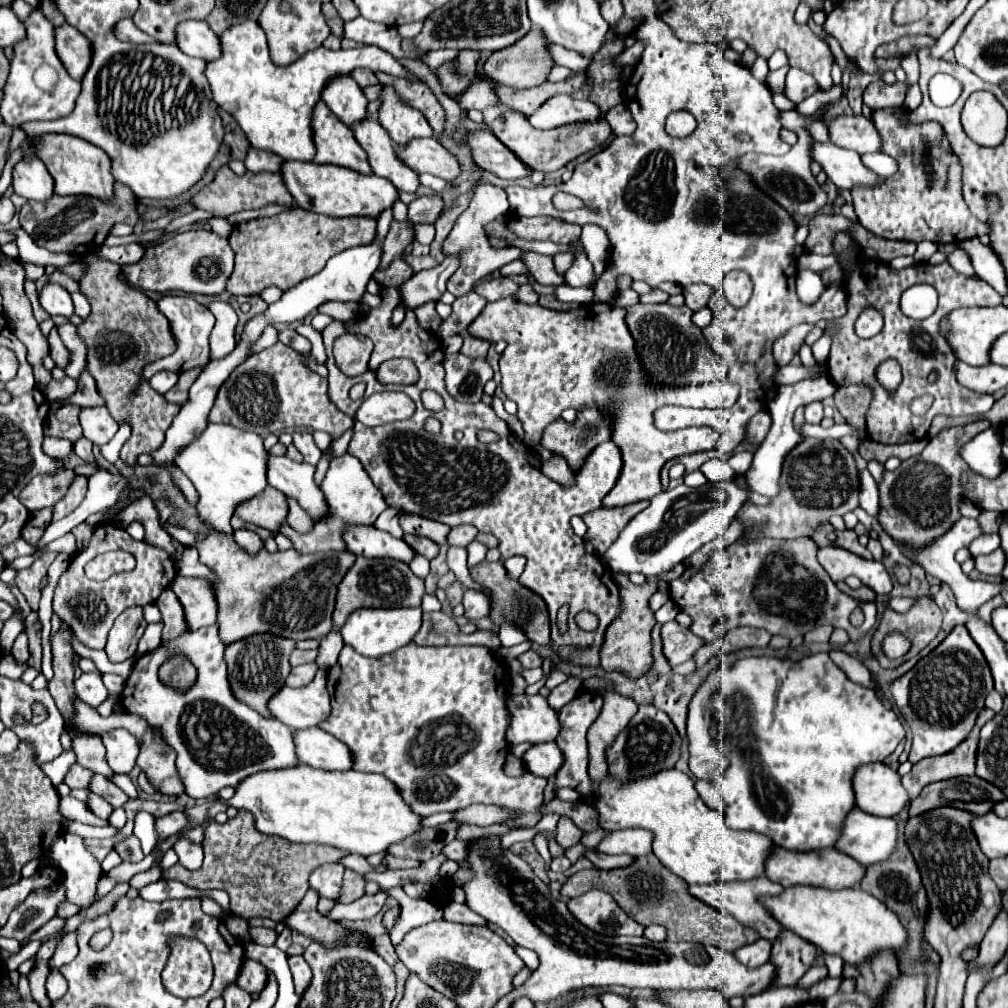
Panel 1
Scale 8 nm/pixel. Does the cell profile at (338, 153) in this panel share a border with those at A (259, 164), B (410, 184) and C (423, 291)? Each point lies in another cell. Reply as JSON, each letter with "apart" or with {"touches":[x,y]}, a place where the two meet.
{"A":"apart","B":{"touches":[363,149]},"C":"apart"}

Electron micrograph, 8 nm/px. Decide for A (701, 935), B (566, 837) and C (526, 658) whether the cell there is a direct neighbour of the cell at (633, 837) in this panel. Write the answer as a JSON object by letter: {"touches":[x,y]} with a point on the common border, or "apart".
{"A":{"touches":[643,854]},"B":"apart","C":"apart"}

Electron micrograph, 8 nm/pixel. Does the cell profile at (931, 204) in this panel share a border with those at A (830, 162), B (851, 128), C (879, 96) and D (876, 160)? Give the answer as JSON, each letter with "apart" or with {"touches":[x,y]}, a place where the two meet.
{"A":{"touches":[869,186]},"B":{"touches":[879,133]},"C":{"touches":[887,107]},"D":{"touches":[893,159]}}

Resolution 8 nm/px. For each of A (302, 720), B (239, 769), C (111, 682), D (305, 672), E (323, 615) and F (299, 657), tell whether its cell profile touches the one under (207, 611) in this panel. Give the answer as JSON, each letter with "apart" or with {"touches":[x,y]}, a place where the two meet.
{"A":"apart","B":{"touches":[202,626]},"C":"apart","D":"apart","E":{"touches":[216,602]},"F":"apart"}

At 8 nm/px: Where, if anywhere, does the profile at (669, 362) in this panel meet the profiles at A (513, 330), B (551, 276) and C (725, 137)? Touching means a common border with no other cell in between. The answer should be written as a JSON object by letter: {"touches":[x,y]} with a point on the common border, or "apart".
{"A":{"touches":[649,371]},"B":"apart","C":{"touches":[715,351]}}

